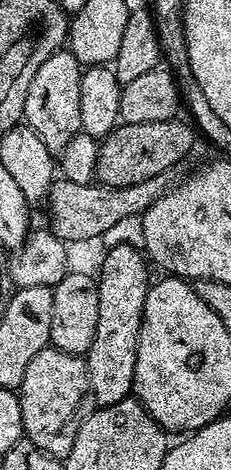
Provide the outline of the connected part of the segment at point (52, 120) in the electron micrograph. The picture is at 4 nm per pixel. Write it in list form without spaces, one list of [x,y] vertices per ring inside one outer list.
[[[61,50],[50,54],[42,66],[34,74],[30,82],[30,90],[26,94],[23,123],[33,128],[40,135],[42,142],[54,154],[63,152],[64,147],[81,132],[80,117],[81,87],[80,77],[82,65],[69,50]]]

